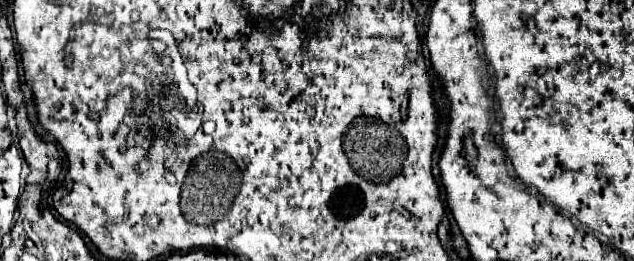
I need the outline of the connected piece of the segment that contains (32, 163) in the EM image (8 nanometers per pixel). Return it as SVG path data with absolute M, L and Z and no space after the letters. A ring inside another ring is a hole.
M33 129L26 131L19 136L18 143L20 149L23 150L24 160L27 160L30 168L26 181L28 184L36 185L47 180L49 159L54 158L61 164L61 158L54 143L42 141L34 134Z

